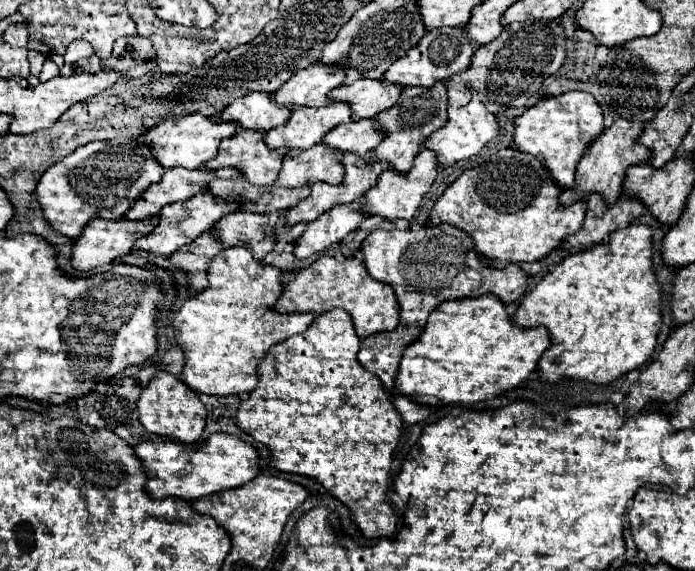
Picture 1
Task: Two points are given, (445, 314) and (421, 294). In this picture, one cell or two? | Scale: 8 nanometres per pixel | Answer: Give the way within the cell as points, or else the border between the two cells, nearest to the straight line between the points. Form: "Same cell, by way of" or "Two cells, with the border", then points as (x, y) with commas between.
Two cells, with the border (404, 351), (411, 342), (417, 341), (421, 332), (423, 332), (428, 317), (443, 302), (463, 298), (478, 298), (487, 294), (497, 298)

